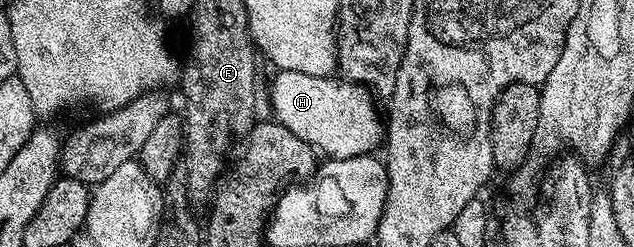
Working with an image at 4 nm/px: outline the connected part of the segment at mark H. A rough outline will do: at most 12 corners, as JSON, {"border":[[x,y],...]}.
{"border":[[279,70],[273,118],[331,160],[371,154],[366,86]]}

